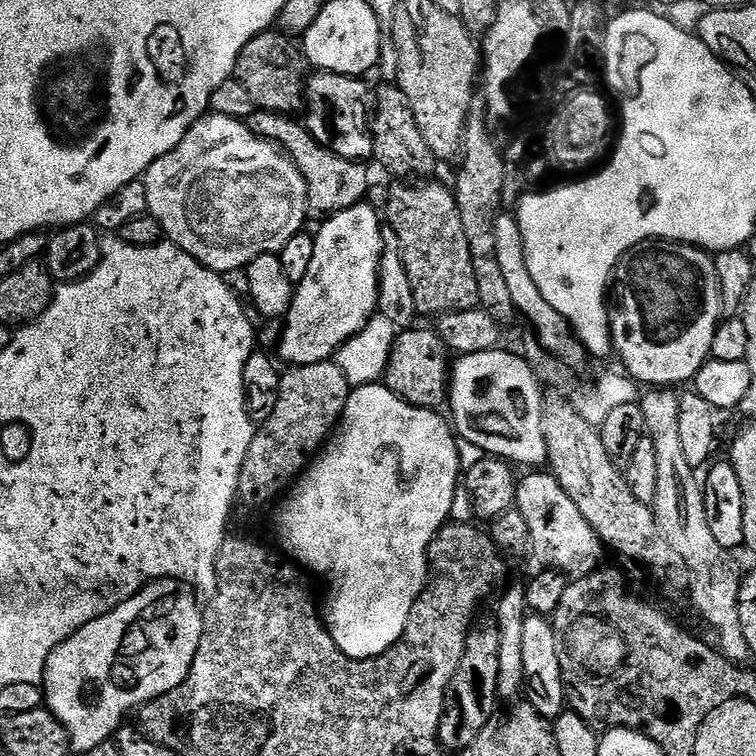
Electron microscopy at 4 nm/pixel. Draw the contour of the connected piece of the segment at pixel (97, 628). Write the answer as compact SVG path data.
M165 578L145 583L114 611L79 628L70 639L62 642L48 655L48 665L42 673L46 707L68 731L73 753L86 754L94 750L125 723L124 715L127 712L135 713L151 700L177 688L188 677L204 629L204 613L191 594L178 580Z

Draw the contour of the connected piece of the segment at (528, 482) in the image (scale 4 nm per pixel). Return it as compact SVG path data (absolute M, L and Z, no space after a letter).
M532 470L529 476L521 475L518 488L522 493L522 511L526 526L530 530L527 551L544 570L569 570L579 564L588 564L602 549L602 541L597 532L582 518L582 510L570 502L570 494L548 470Z

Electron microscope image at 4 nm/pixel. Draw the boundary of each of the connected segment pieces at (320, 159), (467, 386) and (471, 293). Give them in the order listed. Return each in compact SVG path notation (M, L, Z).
M257 108L246 121L248 129L271 144L279 146L296 164L296 169L308 187L308 215L316 222L361 203L368 192L368 172L359 160L347 160L319 144L303 123L300 124L287 112L271 112Z
M497 346L485 352L479 352L478 354L460 356L459 359L457 359L457 364L455 361L455 363L451 365L450 379L448 382L448 398L446 401L447 407L452 407L452 416L450 415L451 423L454 425L454 431L460 440L474 442L474 446L478 446L489 456L499 456L501 460L506 460L513 466L519 466L519 464L532 464L528 466L543 465L545 461L547 461L548 455L546 454L546 437L542 434L542 406L544 405L545 391L542 387L540 388L541 377L523 355L517 354L517 356L515 356L514 353L503 352L502 349L503 347Z
M420 180L415 188L396 187L388 196L386 224L392 227L391 235L398 242L406 274L410 274L410 286L414 286L416 311L421 317L439 318L445 312L461 312L480 307L478 282L474 278L474 262L470 262L470 245L462 231L462 218L458 215L458 202L452 191L435 180Z

